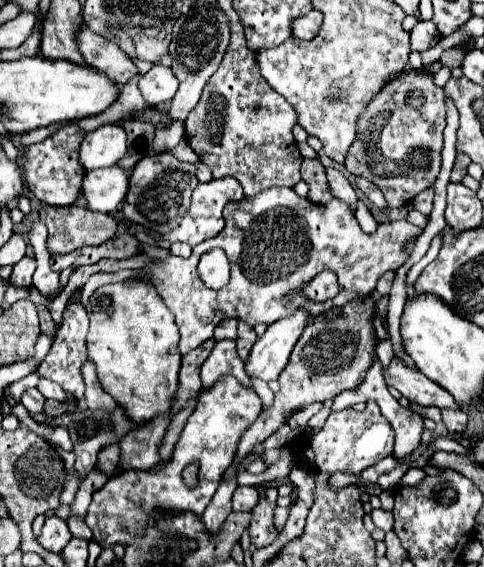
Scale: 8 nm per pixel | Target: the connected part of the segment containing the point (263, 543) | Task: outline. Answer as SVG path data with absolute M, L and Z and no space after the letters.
M269 489L265 499L259 501L259 505L255 507L255 517L251 519L251 543L261 549L267 547L275 541L277 531L273 527L273 507L275 507L275 499L277 499L277 489Z

